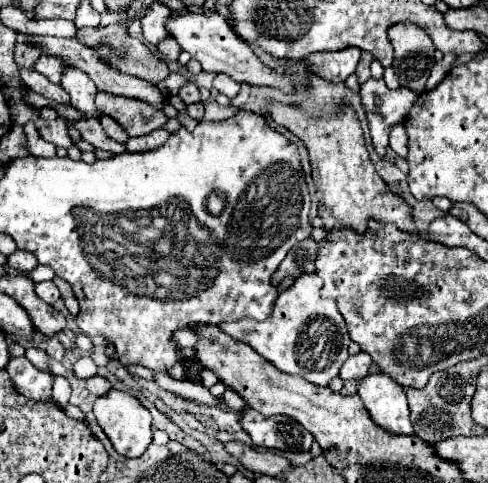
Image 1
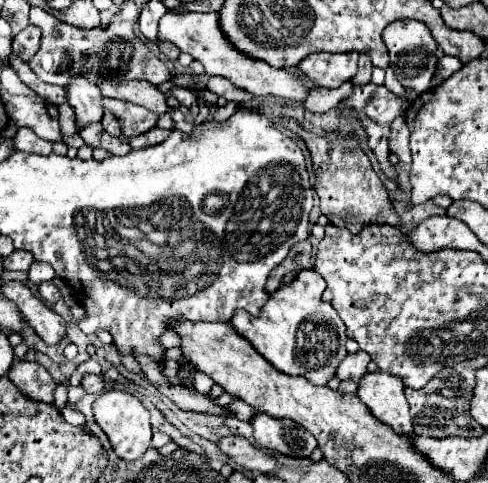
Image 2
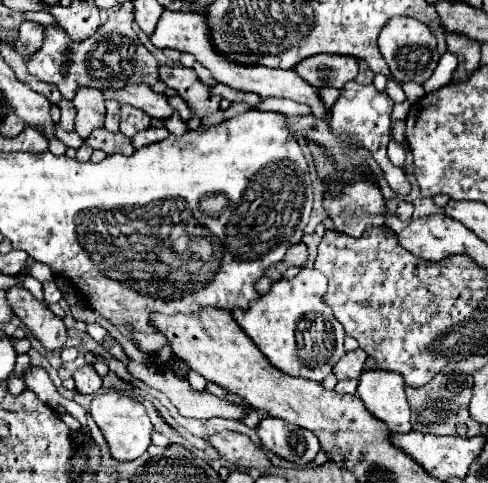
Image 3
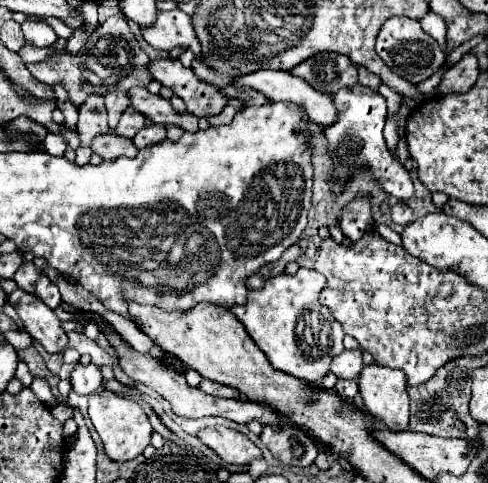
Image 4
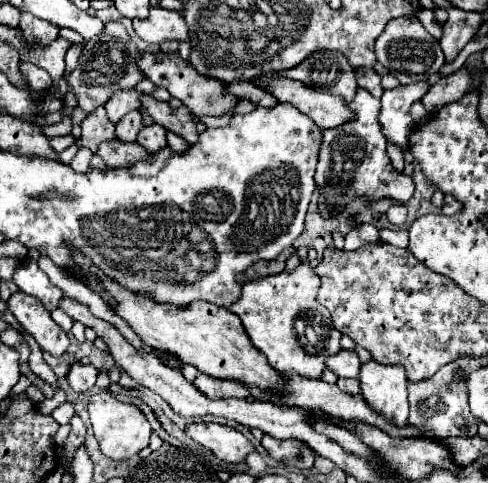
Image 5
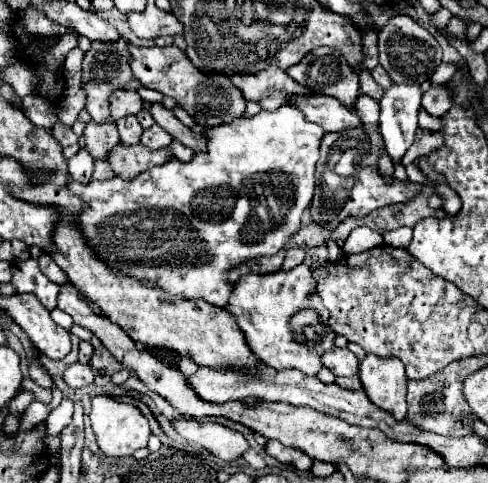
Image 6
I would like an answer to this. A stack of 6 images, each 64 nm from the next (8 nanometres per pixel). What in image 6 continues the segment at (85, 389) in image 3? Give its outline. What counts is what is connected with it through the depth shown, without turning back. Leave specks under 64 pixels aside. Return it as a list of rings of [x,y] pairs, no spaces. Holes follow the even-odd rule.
[[[68,364],[66,370],[64,370],[64,382],[72,388],[82,388],[86,384],[92,384],[94,382],[94,374],[92,374],[92,368],[88,364]]]

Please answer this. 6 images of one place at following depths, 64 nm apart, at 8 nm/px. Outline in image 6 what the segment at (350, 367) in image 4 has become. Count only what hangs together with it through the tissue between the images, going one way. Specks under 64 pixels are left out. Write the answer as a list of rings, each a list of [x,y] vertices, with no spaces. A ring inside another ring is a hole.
[[[332,348],[324,352],[322,364],[334,376],[354,376],[358,374],[358,358],[348,348]]]

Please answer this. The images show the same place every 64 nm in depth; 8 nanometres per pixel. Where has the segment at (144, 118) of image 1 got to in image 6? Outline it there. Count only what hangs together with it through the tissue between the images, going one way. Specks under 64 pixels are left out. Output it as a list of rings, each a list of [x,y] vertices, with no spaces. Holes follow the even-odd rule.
[[[136,116],[120,118],[120,120],[116,122],[116,126],[118,126],[118,132],[120,132],[120,138],[122,138],[122,144],[124,144],[124,146],[132,146],[132,144],[138,144],[138,142],[140,142],[142,126],[140,126],[140,122],[136,120]]]

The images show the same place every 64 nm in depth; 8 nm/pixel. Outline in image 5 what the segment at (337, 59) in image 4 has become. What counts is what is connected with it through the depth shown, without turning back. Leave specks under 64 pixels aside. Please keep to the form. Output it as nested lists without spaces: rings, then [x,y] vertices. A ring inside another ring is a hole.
[[[320,50],[302,60],[296,68],[284,72],[288,78],[302,82],[308,88],[316,88],[318,92],[328,92],[340,96],[344,102],[356,96],[356,72],[348,64],[342,52]]]

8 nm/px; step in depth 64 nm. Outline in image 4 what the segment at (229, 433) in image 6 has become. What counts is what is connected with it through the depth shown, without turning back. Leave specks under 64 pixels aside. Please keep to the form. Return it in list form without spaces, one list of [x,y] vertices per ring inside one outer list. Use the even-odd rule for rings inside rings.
[[[200,428],[196,432],[198,440],[212,448],[222,462],[228,464],[250,464],[250,460],[260,458],[262,452],[250,442],[250,438],[232,428]]]

